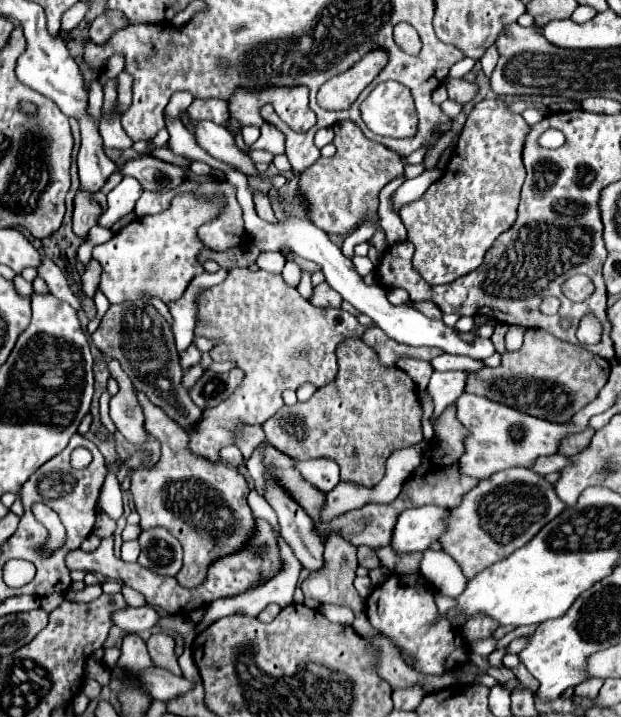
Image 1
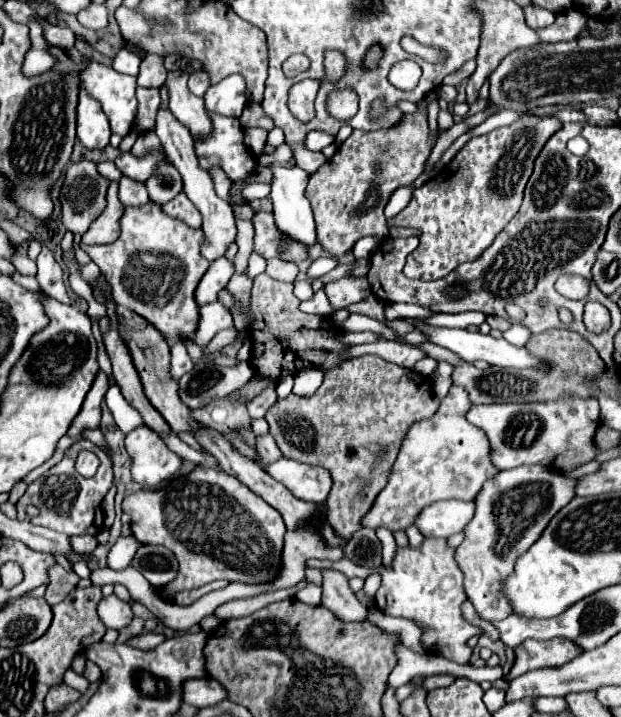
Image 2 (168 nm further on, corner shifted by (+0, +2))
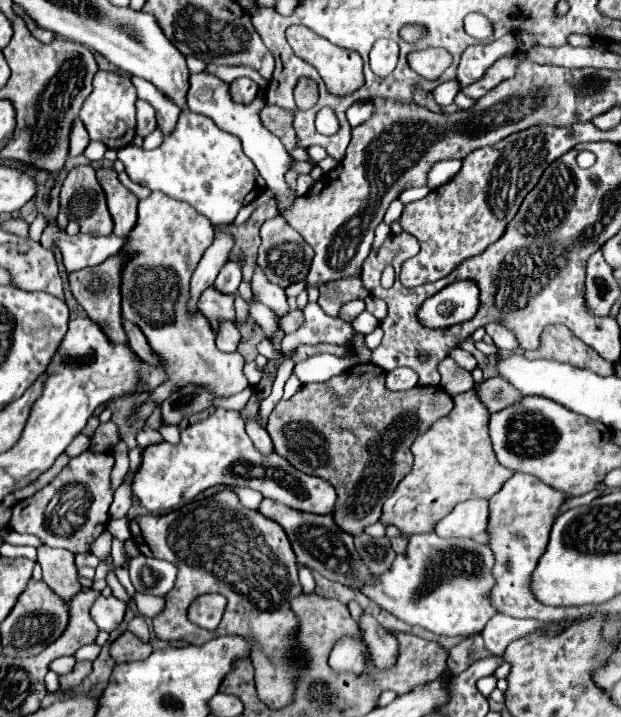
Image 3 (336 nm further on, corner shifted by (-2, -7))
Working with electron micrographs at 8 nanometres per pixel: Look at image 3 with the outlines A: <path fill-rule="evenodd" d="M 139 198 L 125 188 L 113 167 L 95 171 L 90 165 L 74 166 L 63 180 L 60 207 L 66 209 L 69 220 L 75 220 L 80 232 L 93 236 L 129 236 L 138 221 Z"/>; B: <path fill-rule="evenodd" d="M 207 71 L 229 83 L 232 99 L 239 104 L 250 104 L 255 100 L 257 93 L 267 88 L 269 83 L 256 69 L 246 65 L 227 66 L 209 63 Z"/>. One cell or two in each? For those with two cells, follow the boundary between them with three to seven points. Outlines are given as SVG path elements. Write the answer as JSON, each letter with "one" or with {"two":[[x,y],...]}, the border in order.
{"A":{"two":[[96,171],[95,177],[103,192],[105,204],[113,223],[113,233]]},"B":{"two":[[229,83],[238,76],[247,76],[260,89]]}}

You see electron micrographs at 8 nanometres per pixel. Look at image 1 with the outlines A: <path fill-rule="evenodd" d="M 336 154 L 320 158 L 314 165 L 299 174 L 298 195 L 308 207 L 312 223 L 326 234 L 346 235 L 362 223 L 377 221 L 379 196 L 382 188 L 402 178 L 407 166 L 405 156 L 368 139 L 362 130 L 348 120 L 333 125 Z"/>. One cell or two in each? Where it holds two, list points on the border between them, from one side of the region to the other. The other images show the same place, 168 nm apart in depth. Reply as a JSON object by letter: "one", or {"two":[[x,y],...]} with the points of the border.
{"A":"one"}

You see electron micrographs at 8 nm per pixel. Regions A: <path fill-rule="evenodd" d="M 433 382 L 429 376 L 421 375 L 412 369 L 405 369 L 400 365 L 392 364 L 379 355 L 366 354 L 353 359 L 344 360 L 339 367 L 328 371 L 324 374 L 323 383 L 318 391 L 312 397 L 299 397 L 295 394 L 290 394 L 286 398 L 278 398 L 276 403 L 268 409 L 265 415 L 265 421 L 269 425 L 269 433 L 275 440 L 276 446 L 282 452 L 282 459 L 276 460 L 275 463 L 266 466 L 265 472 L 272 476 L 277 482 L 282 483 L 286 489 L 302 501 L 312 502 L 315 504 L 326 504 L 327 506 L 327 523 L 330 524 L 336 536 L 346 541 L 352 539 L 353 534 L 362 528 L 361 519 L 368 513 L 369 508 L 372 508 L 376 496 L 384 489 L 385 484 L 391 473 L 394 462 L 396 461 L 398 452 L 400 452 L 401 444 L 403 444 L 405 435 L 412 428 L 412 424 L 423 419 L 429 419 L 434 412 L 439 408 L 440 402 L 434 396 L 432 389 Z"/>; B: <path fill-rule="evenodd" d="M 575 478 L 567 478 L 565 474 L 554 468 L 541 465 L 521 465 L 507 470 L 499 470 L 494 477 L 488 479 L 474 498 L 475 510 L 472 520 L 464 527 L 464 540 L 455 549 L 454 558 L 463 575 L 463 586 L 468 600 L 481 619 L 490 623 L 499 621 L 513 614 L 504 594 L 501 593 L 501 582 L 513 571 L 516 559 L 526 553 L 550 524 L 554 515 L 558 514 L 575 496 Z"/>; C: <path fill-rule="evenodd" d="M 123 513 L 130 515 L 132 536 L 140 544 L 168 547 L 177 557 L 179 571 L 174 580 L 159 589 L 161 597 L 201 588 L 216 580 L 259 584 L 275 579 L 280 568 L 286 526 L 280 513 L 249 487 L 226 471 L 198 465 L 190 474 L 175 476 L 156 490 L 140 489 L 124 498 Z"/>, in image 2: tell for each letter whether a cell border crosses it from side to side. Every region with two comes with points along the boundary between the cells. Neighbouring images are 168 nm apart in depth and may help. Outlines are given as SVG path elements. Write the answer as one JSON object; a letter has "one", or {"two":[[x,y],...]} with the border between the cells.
{"A":{"two":[[282,456],[324,467],[329,472],[332,488],[324,500],[325,503]]},"B":"one","C":"one"}

